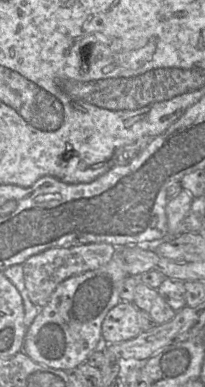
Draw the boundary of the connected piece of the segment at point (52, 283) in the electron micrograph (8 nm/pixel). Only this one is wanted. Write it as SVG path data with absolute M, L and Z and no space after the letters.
M89 243L72 247L50 248L29 257L23 263L23 275L29 299L39 309L43 308L61 282L69 277L106 265L116 251L117 247L109 243Z

